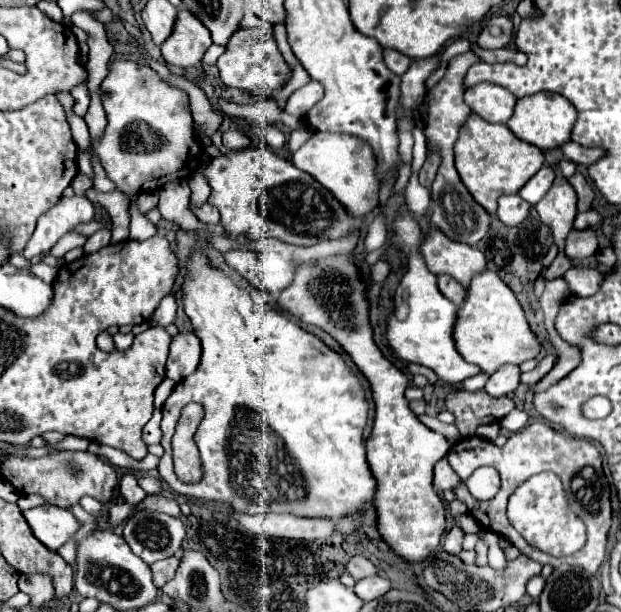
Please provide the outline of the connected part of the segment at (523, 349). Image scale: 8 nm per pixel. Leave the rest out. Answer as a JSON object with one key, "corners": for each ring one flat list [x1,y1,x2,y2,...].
{"corners":[[486,270,478,274,466,294,466,304,458,310,458,320,454,326,454,340,462,358,470,364,480,366,484,374,494,374,504,364,520,366,532,360,540,352,540,344,528,326,524,310,512,290,498,278,498,274]]}

